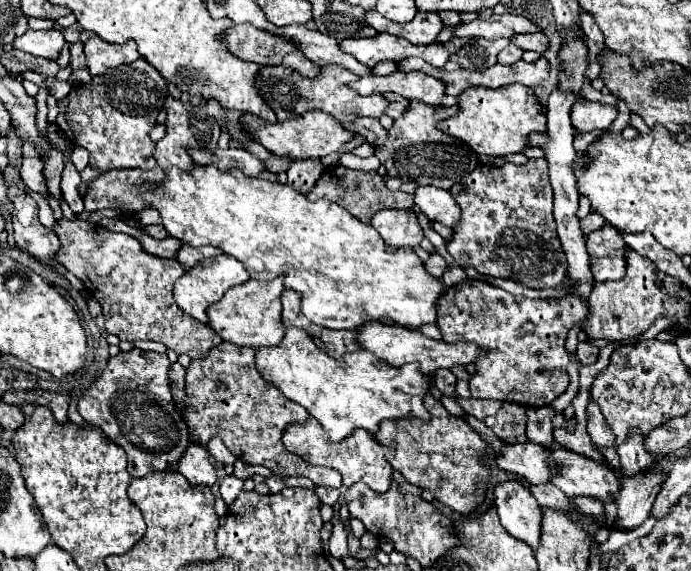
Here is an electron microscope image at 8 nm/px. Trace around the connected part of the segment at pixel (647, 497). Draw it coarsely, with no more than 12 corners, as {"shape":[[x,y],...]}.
{"shape":[[664,471],[620,477],[618,525],[628,533],[652,511]]}

